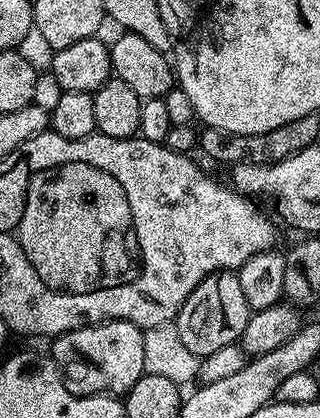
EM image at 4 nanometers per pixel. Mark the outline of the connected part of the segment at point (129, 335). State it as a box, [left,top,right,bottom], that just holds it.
[51,321,144,397]

